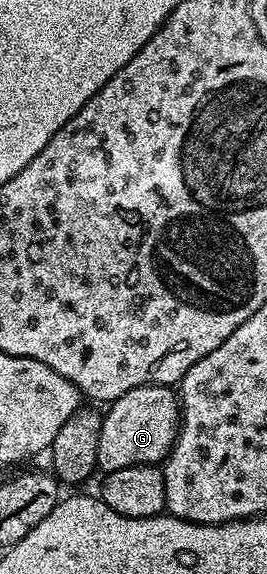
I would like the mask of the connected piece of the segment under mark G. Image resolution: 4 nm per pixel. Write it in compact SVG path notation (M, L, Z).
M144 383L123 393L123 397L108 404L104 412L99 433L98 468L108 473L131 465L160 464L169 456L169 450L177 440L180 422L181 404L172 386Z

